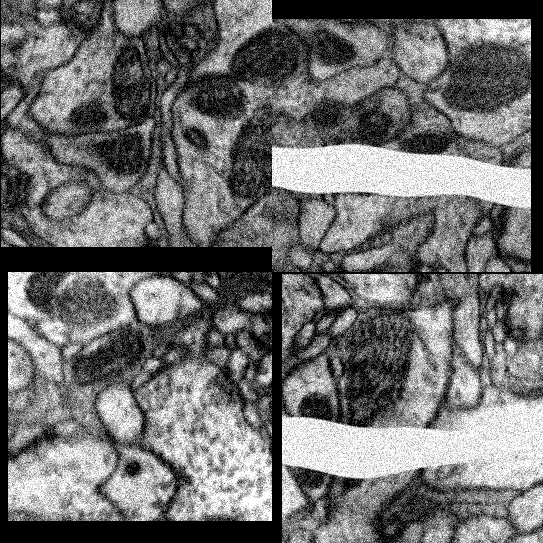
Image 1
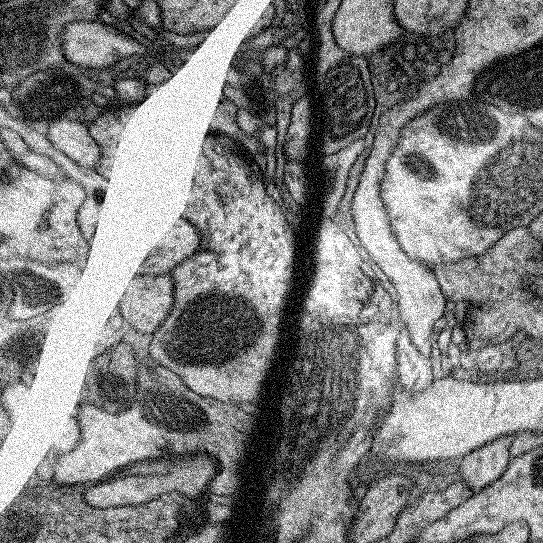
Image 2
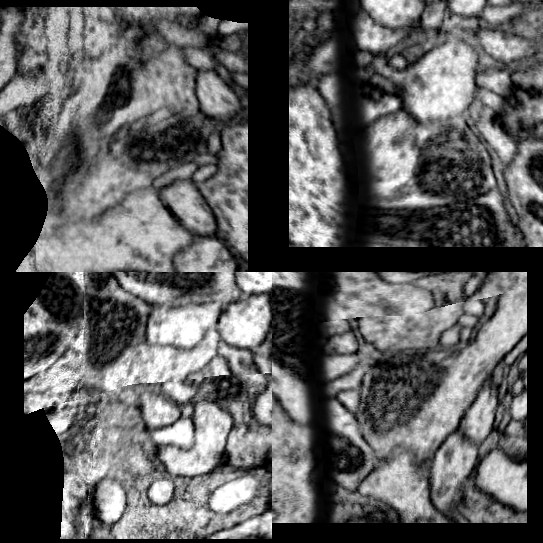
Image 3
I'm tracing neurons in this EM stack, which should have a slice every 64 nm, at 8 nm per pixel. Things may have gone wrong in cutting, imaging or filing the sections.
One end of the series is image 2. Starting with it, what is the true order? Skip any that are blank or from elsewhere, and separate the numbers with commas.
2, 1, 3

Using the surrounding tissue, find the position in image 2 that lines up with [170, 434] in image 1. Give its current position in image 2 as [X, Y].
[203, 202]

